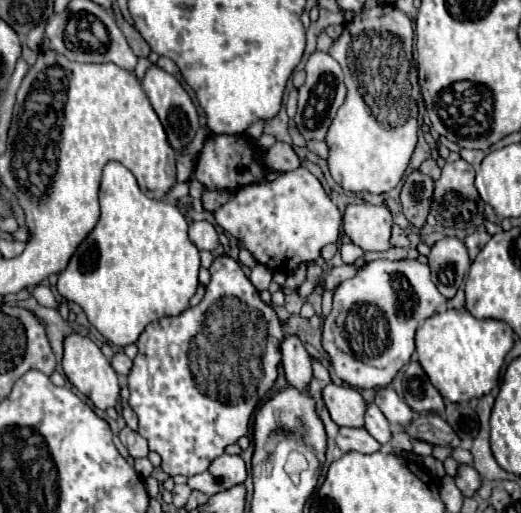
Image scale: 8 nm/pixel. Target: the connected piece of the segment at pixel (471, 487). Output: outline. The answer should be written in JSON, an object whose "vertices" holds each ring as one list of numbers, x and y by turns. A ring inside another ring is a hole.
{"vertices":[[460,465,454,479,456,479,456,487,462,491,464,497,472,497,482,485,482,479,472,465]]}

